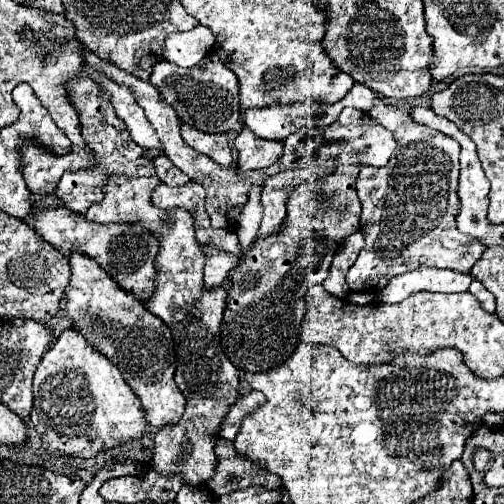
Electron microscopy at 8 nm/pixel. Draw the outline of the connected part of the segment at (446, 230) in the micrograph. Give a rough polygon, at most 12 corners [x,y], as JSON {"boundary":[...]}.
{"boundary":[[383,100],[397,148],[361,165],[349,290],[419,266],[469,272],[459,144]]}

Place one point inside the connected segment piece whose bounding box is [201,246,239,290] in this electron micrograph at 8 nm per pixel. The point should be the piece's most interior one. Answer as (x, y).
(218, 264)

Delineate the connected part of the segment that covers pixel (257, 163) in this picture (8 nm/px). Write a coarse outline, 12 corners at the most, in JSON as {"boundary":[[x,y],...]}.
{"boundary":[[247,128],[235,138],[239,170],[275,164],[283,142],[255,138]]}

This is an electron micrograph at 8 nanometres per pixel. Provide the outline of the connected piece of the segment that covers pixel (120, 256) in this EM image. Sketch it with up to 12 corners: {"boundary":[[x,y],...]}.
{"boundary":[[67,208],[25,218],[69,258],[93,258],[125,292],[155,290],[159,240]]}

